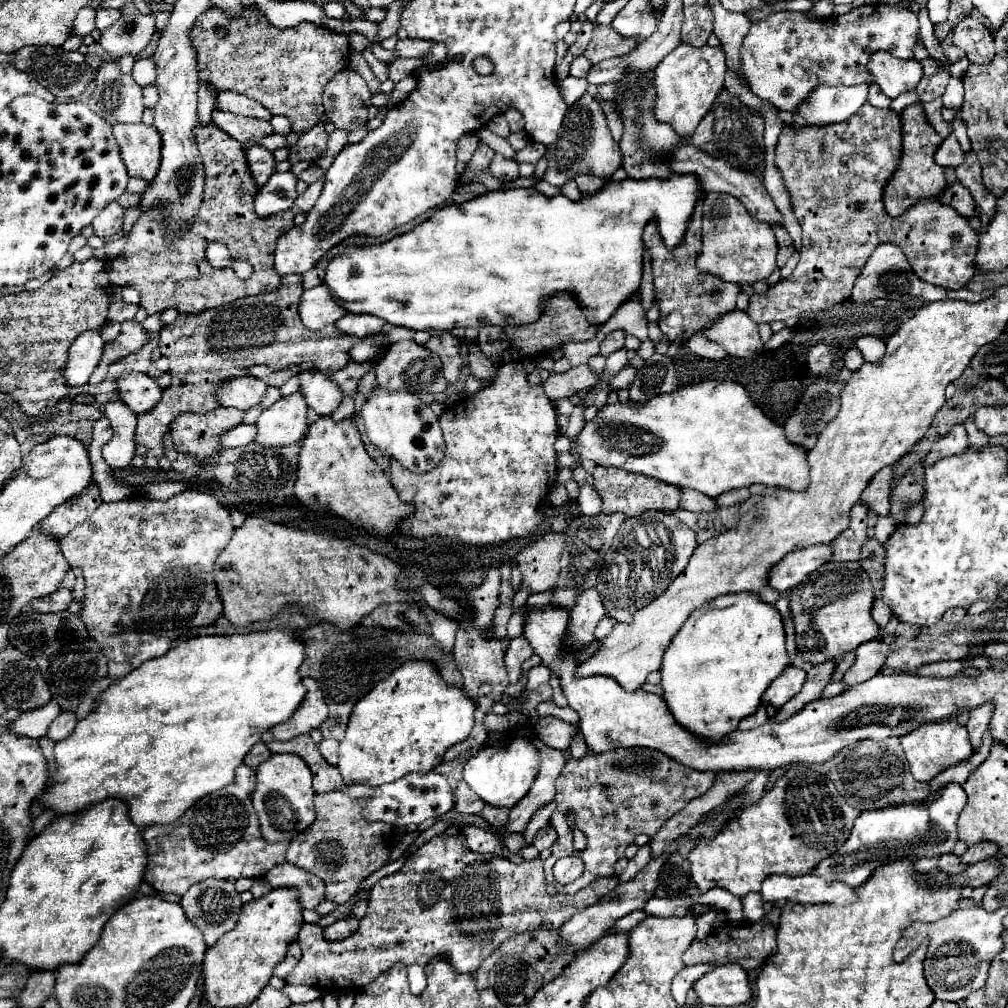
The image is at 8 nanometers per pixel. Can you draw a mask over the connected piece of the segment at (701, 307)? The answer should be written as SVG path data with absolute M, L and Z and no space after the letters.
M655 222L645 226L643 242L645 242L645 248L649 250L649 256L651 256L655 301L658 302L660 308L658 324L670 343L675 341L676 338L681 338L683 342L686 342L693 334L701 332L703 328L709 328L719 316L735 310L741 286L731 284L731 282L723 282L715 276L703 276L701 272L697 272L695 266L685 270L685 264L679 264L677 260L665 258L667 248L665 248L659 232L657 232Z

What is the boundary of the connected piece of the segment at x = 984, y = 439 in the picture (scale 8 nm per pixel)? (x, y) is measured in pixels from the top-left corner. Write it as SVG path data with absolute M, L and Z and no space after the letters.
M969 418L969 420L965 422L965 430L967 430L967 434L969 434L969 446L971 446L971 448L981 450L981 448L989 446L989 436L983 436L983 434L979 432L979 428L975 428L973 418Z

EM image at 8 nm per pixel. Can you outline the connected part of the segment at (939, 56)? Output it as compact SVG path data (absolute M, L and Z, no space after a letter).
M921 4L921 10L919 10L919 24L921 24L921 40L923 40L925 48L929 50L931 58L939 60L941 64L947 64L947 58L943 54L943 48L941 48L941 44L937 42L937 38L933 34L933 22L929 20L927 6L925 4Z

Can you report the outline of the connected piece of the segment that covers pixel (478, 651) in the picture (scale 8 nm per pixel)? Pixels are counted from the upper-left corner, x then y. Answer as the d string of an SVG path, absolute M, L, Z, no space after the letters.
M459 628L459 632L457 632L457 642L455 642L455 648L453 648L453 660L457 664L457 670L463 674L465 690L477 698L477 708L483 710L483 712L489 712L491 706L503 698L503 692L509 684L505 664L503 664L507 646L509 646L509 638L485 640L475 630L465 632L465 630Z

